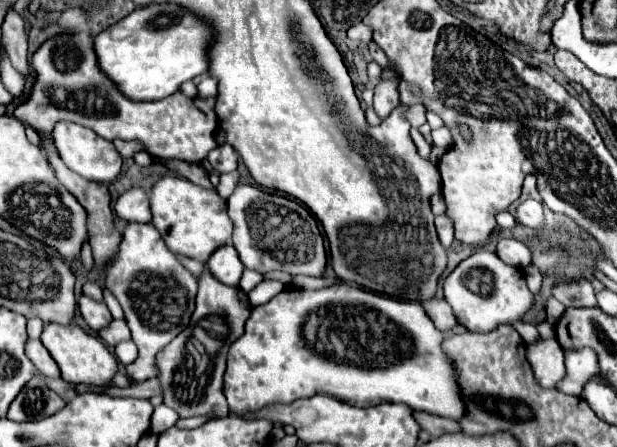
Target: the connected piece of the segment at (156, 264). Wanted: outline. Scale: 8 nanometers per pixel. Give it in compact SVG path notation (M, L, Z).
M129 222L123 240L119 244L117 256L107 266L107 290L119 300L125 312L125 322L133 334L133 342L139 348L139 356L135 362L127 366L127 372L133 380L153 378L155 370L155 354L163 350L175 336L181 332L193 314L197 280L195 276L177 260L175 254L169 252L161 234L153 224Z

